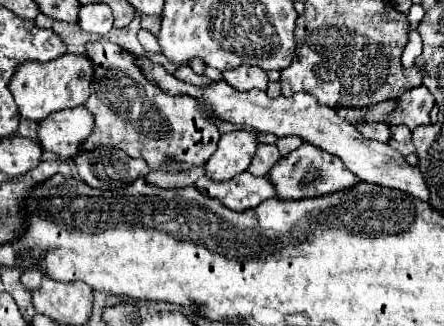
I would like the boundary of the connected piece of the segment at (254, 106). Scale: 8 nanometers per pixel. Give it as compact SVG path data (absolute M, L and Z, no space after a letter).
M134 55L134 59L142 67L142 73L146 75L146 79L150 79L150 83L154 83L156 87L162 87L162 91L166 91L170 95L190 95L194 99L204 101L206 105L212 107L214 115L220 121L228 121L228 123L234 123L238 127L250 127L250 129L256 129L260 133L272 133L276 137L298 135L302 141L306 141L314 147L320 147L322 151L328 151L330 155L342 159L344 165L360 181L398 189L398 191L404 191L404 193L408 193L416 199L422 199L422 201L428 199L428 187L426 187L426 181L420 175L418 167L410 167L406 163L406 159L398 151L394 151L390 145L362 137L352 123L346 123L338 117L336 109L318 103L314 99L314 95L310 95L310 93L296 93L290 99L282 97L282 95L276 99L270 99L264 91L258 91L258 89L236 91L226 81L212 81L206 87L196 87L196 85L190 85L186 81L176 79L162 65L152 63L148 57Z

